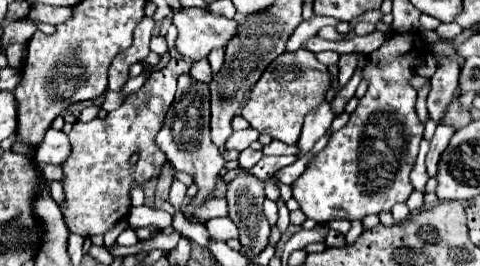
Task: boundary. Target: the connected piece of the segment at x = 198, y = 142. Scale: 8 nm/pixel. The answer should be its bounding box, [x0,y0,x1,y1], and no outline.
[155,74,225,222]

